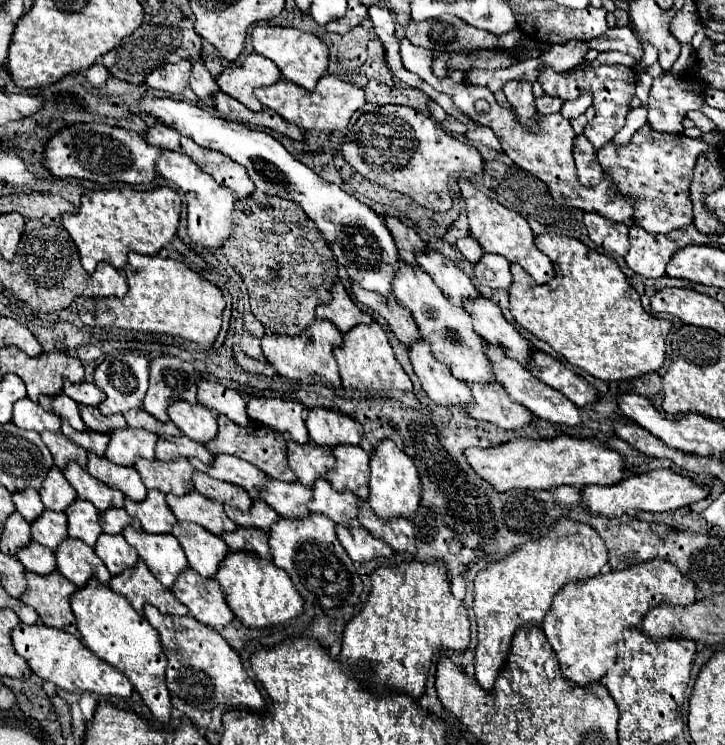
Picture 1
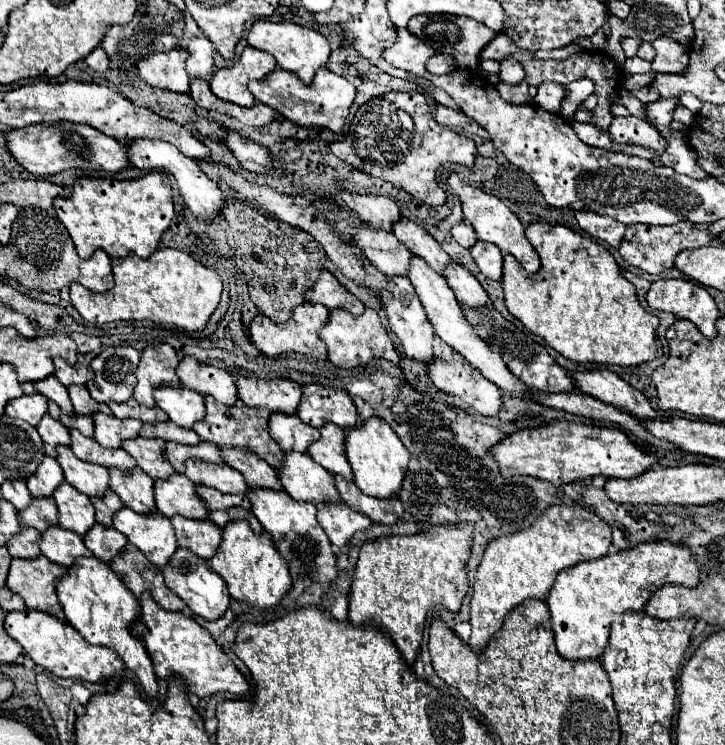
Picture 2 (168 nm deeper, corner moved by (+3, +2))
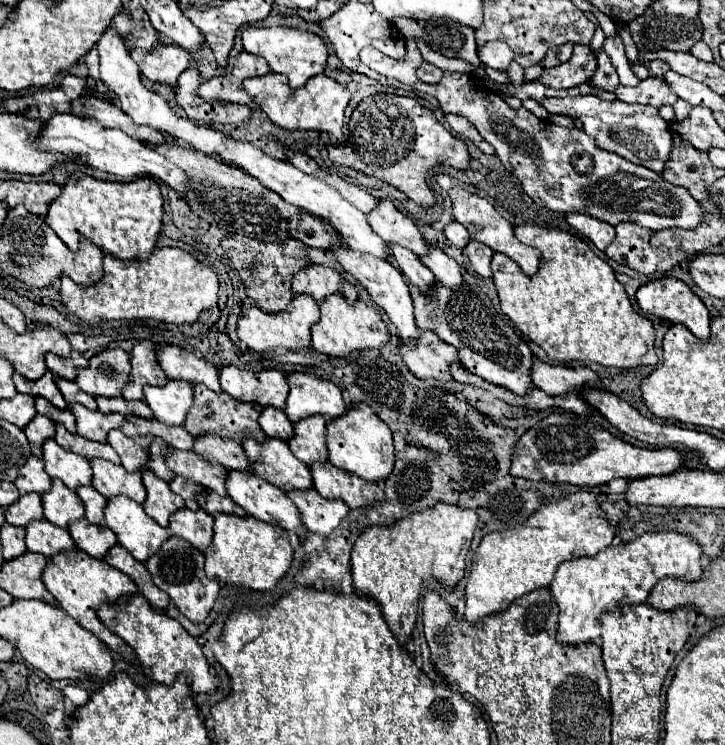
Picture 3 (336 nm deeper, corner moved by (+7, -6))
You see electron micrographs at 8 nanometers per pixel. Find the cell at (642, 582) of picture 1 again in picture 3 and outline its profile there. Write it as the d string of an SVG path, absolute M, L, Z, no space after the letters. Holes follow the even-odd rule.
M645 533L635 541L611 545L599 551L597 557L585 555L561 563L549 587L559 605L557 641L567 645L597 643L601 635L599 617L621 605L645 603L661 577L679 577L685 581L697 581L701 577L701 547L689 533Z

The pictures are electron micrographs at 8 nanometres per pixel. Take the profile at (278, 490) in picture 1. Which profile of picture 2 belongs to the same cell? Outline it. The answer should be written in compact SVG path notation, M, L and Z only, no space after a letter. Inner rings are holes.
M221 447L221 451L223 451L225 463L229 467L237 469L245 477L245 483L251 489L283 491L281 481L277 477L277 471L269 463L259 459L255 453L243 451L243 449L229 449L229 447Z

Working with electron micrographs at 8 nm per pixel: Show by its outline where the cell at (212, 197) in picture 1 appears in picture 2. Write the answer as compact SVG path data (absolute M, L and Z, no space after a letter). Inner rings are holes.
M135 139L135 141L129 141L129 159L131 159L131 163L137 169L143 169L143 171L149 171L149 169L165 169L167 173L171 173L175 177L177 185L179 185L179 191L181 191L181 197L183 197L187 209L195 217L213 221L221 213L223 203L225 203L223 191L217 187L217 183L213 183L201 171L201 167L193 159L185 157L175 145L171 145L167 141L159 141L159 139Z

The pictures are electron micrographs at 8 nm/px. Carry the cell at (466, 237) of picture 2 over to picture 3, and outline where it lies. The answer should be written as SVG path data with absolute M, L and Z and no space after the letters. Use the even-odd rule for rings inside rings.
M451 221L451 223L443 229L443 233L445 233L445 237L449 239L449 243L455 245L455 247L459 247L459 249L463 249L463 247L469 243L469 239L471 239L469 231L467 231L461 223L457 223L457 221Z

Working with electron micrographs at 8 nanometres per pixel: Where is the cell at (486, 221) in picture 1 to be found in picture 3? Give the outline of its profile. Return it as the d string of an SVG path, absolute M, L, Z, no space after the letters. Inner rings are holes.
M439 175L439 177L437 177L437 183L449 193L451 203L453 203L455 221L459 221L459 223L471 233L471 239L485 243L485 245L491 247L493 251L505 253L507 257L511 257L511 259L523 269L523 273L527 273L527 275L537 273L537 269L539 269L539 265L541 265L541 251L537 251L535 247L523 245L523 243L513 235L513 227L509 225L509 221L503 219L503 217L493 209L493 205L491 205L487 199L483 199L483 197L479 197L479 195L473 195L473 193L467 193L467 191L465 191L463 187L459 187L459 185L453 185L453 179L447 177L447 175Z

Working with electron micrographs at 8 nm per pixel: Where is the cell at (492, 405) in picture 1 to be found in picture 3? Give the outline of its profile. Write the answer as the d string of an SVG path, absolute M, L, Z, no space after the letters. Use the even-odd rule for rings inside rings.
M419 331L417 343L411 347L409 343L399 343L399 353L407 363L409 371L419 379L439 379L449 383L453 377L449 375L449 363L457 363L457 349L445 341L441 341L433 331Z

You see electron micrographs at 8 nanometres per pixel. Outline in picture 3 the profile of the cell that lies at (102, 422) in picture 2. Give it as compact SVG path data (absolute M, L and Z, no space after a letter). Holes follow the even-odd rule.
M69 405L67 407L75 415L77 433L85 439L105 443L109 429L119 429L123 423L123 417L119 413L103 415L101 411L91 411L83 405Z

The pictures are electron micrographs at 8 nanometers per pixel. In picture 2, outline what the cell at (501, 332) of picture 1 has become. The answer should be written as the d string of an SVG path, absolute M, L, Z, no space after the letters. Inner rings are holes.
M451 263L451 267L445 271L445 279L461 305L473 307L473 309L483 309L489 305L487 291L465 267Z

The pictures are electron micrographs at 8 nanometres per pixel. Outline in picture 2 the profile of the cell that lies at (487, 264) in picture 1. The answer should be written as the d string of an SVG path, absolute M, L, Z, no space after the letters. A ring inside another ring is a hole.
M477 241L471 249L471 255L479 267L479 271L493 281L501 281L503 277L503 255L493 243Z

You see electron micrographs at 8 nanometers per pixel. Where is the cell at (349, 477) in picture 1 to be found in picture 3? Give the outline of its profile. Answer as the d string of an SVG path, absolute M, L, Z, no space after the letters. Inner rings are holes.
M309 415L309 417L301 419L301 423L295 425L295 433L287 443L289 443L291 453L299 461L303 461L307 465L327 461L325 425L327 425L327 421L317 415L313 415L313 417Z

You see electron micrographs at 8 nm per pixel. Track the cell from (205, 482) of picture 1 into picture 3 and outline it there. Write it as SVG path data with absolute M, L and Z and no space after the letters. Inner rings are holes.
M169 447L169 451L165 451L165 463L177 475L183 475L183 477L195 481L197 485L201 485L209 491L227 495L227 491L225 491L227 469L221 467L219 463L201 459L195 451L177 451L175 447Z

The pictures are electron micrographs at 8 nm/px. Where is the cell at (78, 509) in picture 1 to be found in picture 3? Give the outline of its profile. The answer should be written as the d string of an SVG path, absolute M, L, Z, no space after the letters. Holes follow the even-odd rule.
M53 479L51 489L41 495L43 515L57 527L67 527L71 521L83 519L85 509L75 491L69 491L59 479Z

